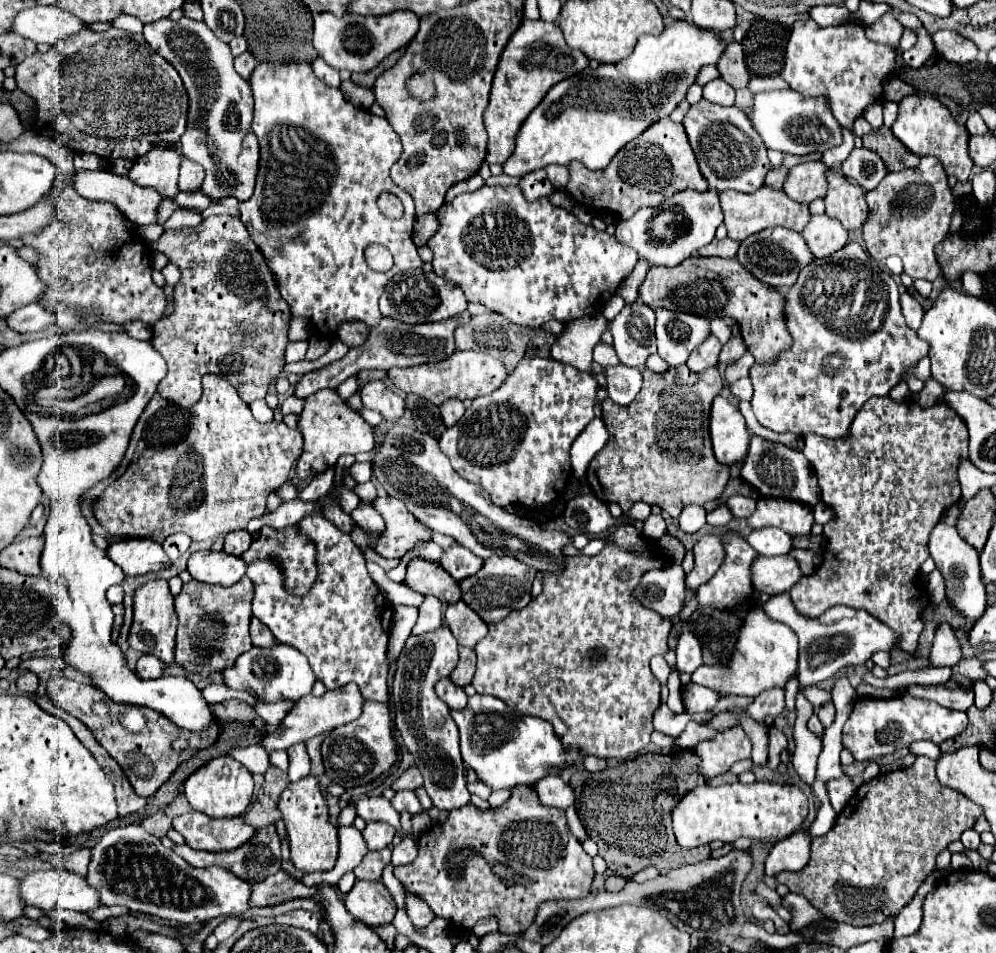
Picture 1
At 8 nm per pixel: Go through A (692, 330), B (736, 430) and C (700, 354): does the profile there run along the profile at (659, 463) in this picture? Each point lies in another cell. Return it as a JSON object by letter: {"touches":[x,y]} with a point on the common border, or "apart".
{"A":{"touches":[676,366]},"B":{"touches":[710,435]},"C":{"touches":[700,371]}}

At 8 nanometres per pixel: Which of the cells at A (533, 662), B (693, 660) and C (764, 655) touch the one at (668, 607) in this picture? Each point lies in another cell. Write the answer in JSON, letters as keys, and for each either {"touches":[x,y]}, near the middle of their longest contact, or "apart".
{"A":{"touches":[642,604]},"B":"apart","C":"apart"}

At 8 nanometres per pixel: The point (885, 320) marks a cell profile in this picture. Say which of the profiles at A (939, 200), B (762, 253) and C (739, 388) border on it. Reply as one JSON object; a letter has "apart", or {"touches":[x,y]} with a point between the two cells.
{"A":{"touches":[870,255]},"B":{"touches":[798,274]},"C":{"touches":[752,388]}}

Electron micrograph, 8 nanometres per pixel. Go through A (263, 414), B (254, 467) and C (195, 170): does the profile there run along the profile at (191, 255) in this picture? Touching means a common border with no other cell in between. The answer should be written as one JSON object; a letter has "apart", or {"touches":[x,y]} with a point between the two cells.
{"A":{"touches":[256,399]},"B":{"touches":[226,380]},"C":"apart"}

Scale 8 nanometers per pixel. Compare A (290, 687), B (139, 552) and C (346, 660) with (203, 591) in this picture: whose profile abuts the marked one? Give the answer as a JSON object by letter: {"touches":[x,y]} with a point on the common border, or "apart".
{"A":{"touches":[237,658]},"B":"apart","C":{"touches":[253,593]}}

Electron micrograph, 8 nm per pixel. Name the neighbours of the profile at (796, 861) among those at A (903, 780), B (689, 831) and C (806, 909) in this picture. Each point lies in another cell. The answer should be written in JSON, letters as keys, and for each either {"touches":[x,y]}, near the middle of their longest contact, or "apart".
{"A":{"touches":[803,866]},"B":{"touches":[783,838]},"C":"apart"}

